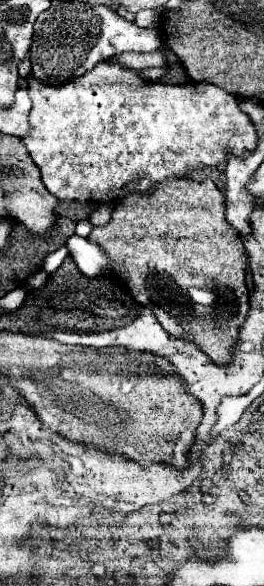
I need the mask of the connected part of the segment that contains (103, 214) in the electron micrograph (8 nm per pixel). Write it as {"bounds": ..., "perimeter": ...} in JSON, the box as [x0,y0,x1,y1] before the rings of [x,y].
{"bounds":[89,206,111,226],"perimeter":[[[99,206],[91,216],[89,216],[89,222],[93,226],[103,226],[107,224],[107,220],[111,220],[111,208],[109,206]]]}

